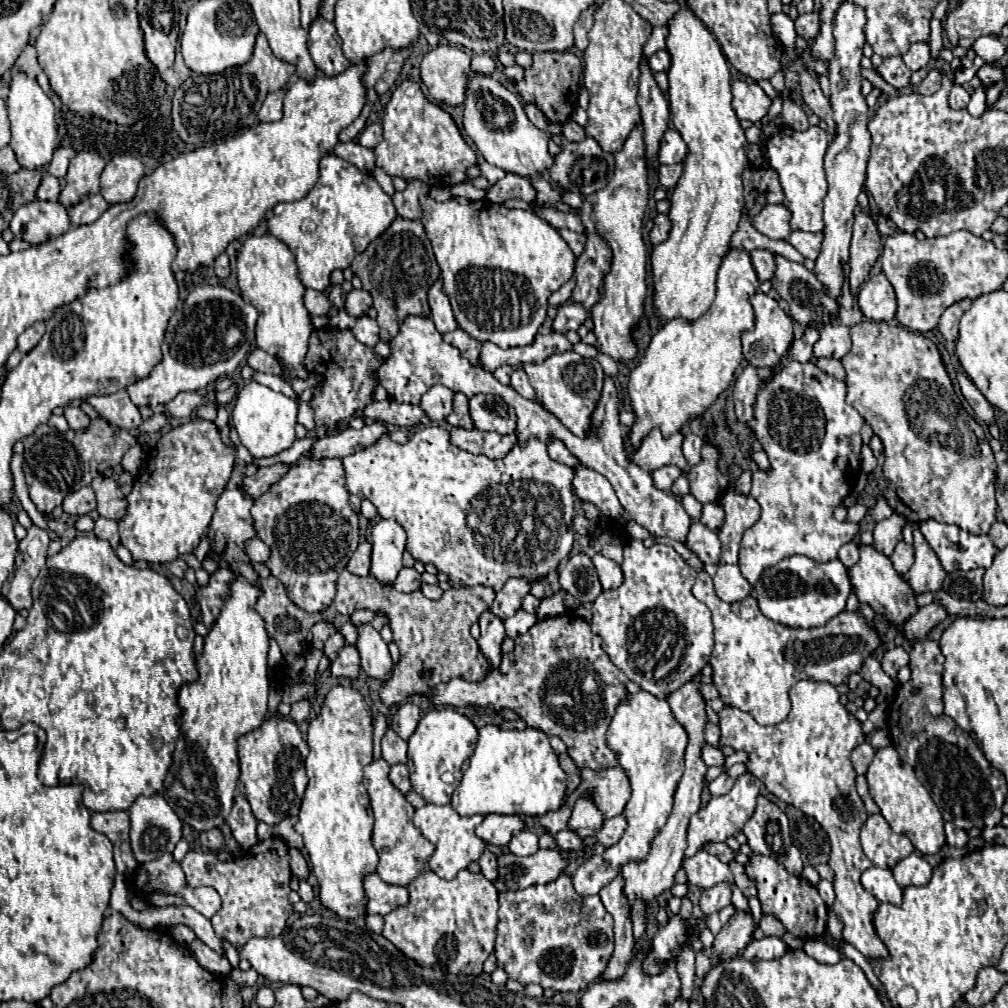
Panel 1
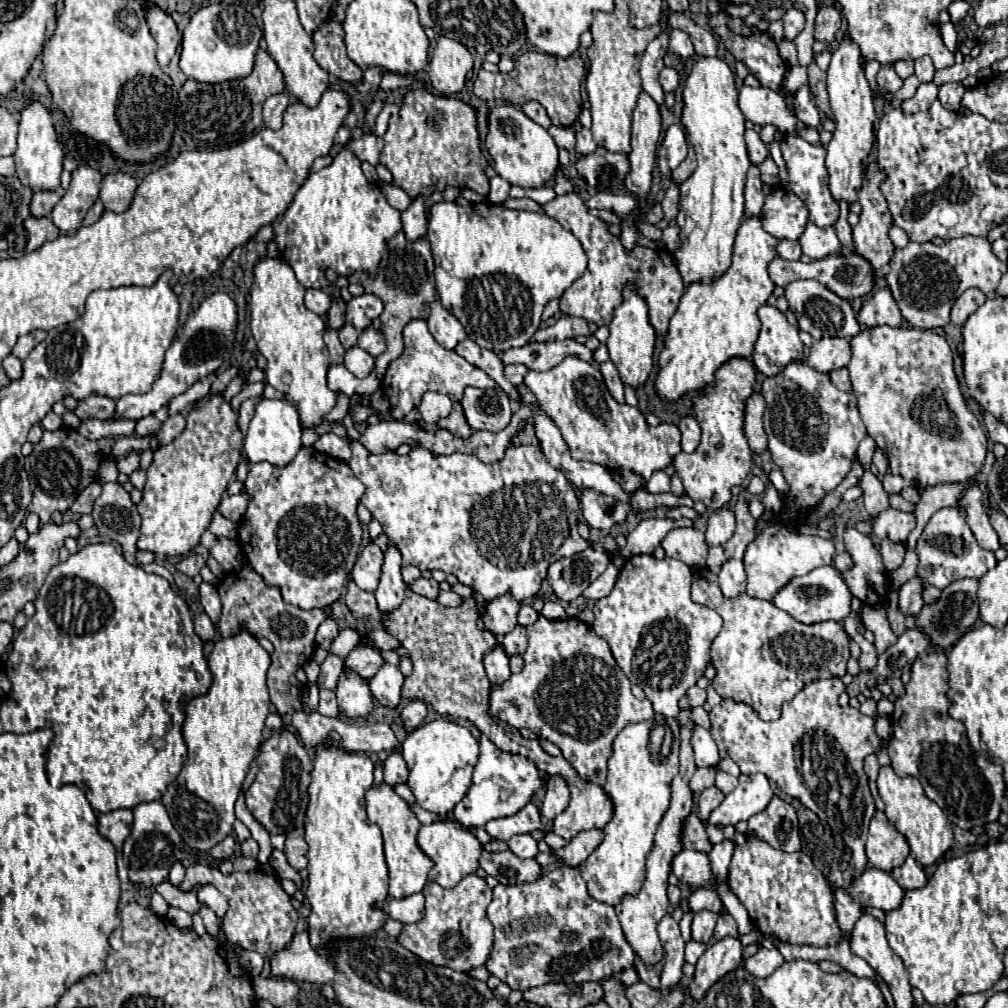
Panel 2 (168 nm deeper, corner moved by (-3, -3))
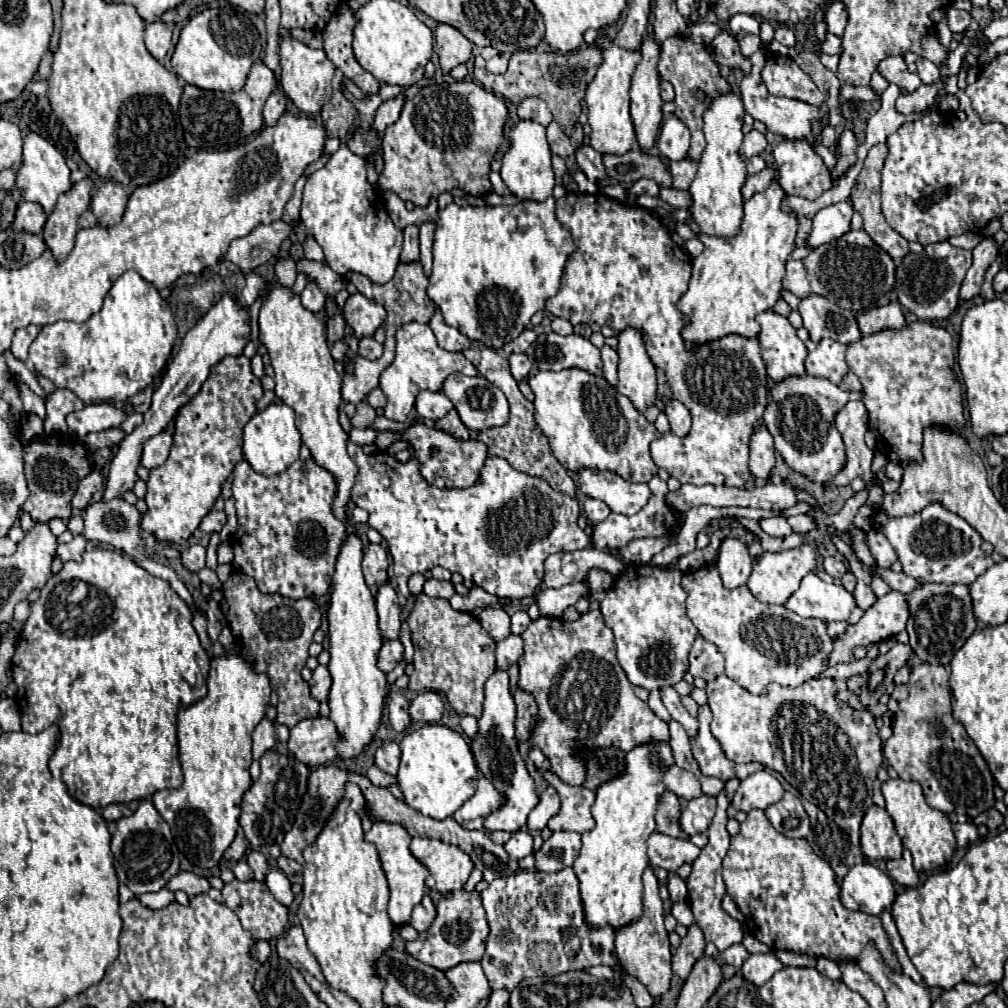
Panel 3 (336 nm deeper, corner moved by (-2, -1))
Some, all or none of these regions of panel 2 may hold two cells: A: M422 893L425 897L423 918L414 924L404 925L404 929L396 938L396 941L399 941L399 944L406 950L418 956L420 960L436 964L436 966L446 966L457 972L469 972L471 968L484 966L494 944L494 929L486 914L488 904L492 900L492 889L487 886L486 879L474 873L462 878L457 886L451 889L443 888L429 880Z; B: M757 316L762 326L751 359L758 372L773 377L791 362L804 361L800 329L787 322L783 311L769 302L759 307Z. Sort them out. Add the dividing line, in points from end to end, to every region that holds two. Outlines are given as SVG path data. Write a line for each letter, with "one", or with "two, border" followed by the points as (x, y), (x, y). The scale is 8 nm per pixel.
A: one
B: one

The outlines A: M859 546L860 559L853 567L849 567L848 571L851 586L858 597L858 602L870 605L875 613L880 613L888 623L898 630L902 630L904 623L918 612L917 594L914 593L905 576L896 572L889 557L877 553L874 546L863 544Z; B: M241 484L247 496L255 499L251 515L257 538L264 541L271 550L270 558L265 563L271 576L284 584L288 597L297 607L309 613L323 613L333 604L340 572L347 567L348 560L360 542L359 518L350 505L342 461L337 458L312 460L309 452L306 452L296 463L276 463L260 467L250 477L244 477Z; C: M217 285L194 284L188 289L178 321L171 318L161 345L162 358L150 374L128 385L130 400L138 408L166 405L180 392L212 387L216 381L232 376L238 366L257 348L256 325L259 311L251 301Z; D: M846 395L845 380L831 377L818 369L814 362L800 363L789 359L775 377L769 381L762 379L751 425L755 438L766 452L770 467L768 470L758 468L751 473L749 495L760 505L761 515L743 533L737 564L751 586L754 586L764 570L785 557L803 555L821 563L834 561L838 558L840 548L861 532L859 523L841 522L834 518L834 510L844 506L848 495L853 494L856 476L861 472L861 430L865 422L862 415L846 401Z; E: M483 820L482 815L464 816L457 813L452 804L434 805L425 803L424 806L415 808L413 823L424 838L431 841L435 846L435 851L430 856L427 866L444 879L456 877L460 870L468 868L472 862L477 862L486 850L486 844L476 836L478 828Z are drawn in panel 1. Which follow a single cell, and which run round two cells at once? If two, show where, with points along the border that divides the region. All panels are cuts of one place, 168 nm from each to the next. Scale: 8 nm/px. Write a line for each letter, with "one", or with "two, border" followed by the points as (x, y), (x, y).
A: one
B: two, border (296, 463), (275, 482), (255, 500)
C: one
D: one
E: one

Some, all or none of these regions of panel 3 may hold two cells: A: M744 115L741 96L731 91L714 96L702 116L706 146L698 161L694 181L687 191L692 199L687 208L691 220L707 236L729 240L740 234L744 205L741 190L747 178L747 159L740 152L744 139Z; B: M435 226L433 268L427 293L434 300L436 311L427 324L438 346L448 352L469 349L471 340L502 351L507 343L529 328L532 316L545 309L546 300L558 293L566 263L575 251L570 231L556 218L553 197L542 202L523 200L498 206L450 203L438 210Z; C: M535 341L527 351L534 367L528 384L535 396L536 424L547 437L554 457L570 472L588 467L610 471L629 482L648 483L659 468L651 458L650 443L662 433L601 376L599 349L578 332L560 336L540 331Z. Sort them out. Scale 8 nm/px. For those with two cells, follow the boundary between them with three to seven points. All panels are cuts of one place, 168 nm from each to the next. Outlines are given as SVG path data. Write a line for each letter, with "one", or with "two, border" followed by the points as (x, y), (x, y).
A: one
B: two, border (437, 306), (443, 319), (449, 325), (457, 327), (470, 340)
C: two, border (534, 370), (558, 371), (566, 367), (577, 367), (600, 376)

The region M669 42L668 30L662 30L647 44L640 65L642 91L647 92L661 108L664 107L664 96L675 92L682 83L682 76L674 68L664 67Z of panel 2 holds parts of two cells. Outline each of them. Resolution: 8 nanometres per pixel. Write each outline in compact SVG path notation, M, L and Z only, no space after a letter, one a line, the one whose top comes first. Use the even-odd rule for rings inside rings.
M662 30L655 40L647 44L640 65L642 91L647 92L661 108L664 107L664 96L666 95L663 87L660 87L659 76L663 71L664 57L668 54L669 42L668 30Z
M663 67L659 81L660 87L663 87L664 94L667 95L668 92L675 92L679 88L680 83L682 83L682 76L674 68Z

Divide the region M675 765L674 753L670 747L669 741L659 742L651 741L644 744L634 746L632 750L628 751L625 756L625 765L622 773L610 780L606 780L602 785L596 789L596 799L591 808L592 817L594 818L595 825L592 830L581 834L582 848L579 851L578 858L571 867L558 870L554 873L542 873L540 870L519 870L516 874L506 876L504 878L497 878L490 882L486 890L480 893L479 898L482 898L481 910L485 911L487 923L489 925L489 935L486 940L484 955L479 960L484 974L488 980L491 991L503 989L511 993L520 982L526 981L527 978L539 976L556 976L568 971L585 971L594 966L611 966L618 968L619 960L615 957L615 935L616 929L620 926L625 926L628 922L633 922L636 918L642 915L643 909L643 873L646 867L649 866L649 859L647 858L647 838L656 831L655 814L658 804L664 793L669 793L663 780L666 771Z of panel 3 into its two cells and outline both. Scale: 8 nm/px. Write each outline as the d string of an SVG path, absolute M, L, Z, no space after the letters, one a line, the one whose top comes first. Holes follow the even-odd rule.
M651 741L634 746L625 756L622 773L606 780L596 789L596 799L591 808L595 825L592 830L581 834L582 848L571 868L579 878L580 896L586 920L593 927L605 925L617 929L633 922L642 915L643 873L649 866L647 838L656 831L655 814L664 793L669 793L663 780L666 771L675 765L674 753L669 741Z
M571 867L554 873L520 869L516 874L490 882L479 898L482 898L484 906L481 906L481 910L485 911L489 925L484 955L479 962L491 991L503 989L511 993L527 978L551 977L568 971L585 971L594 966L619 966L614 948L616 929L610 925L593 927L588 923L580 896L579 878Z

